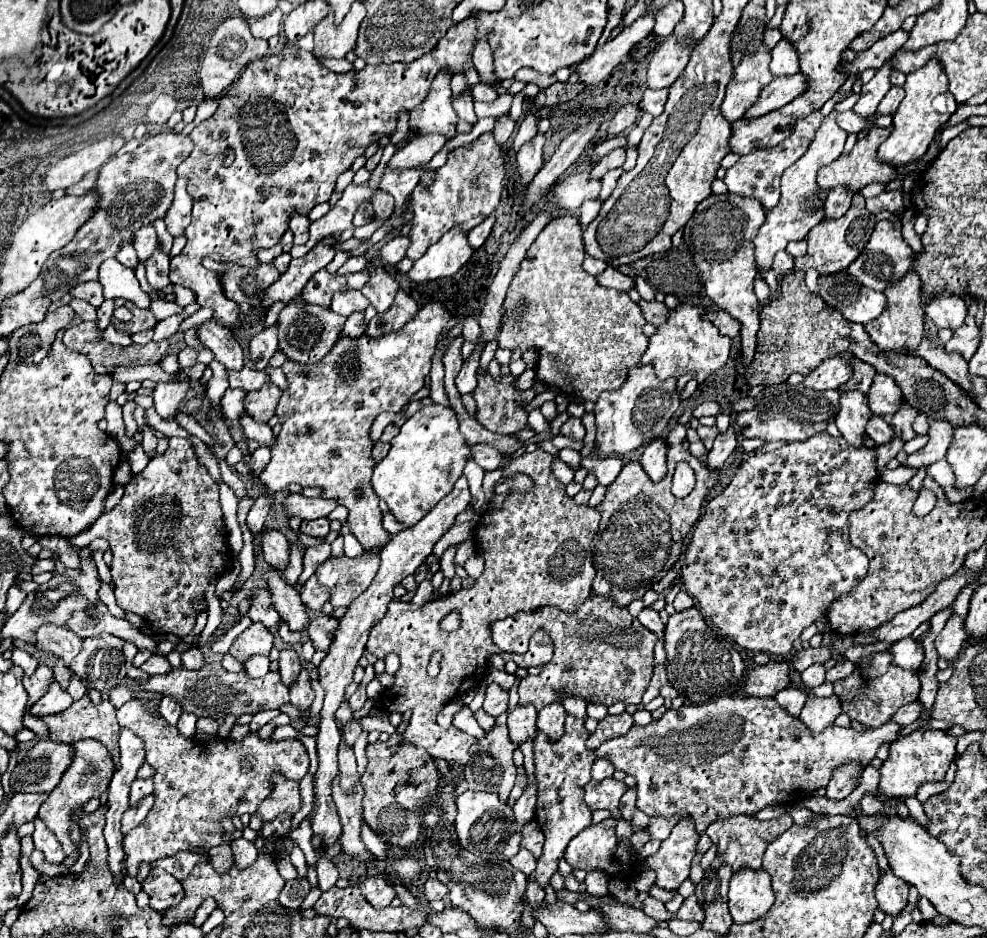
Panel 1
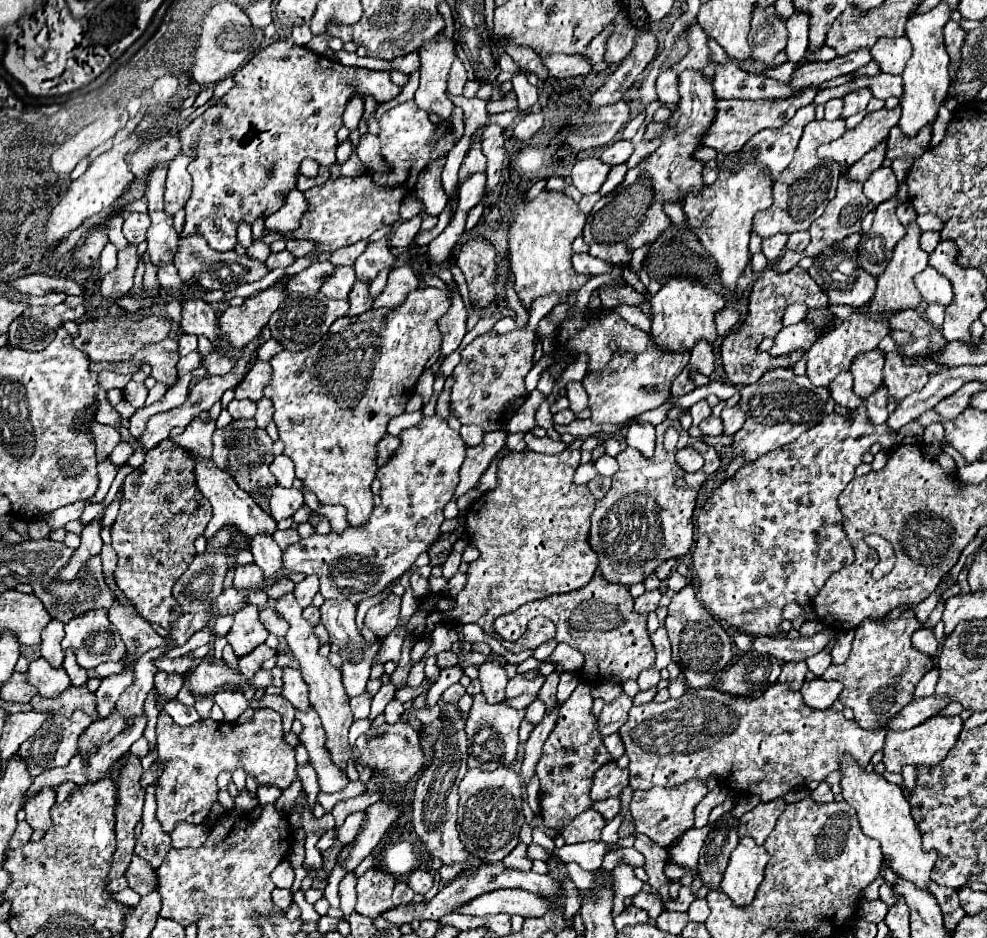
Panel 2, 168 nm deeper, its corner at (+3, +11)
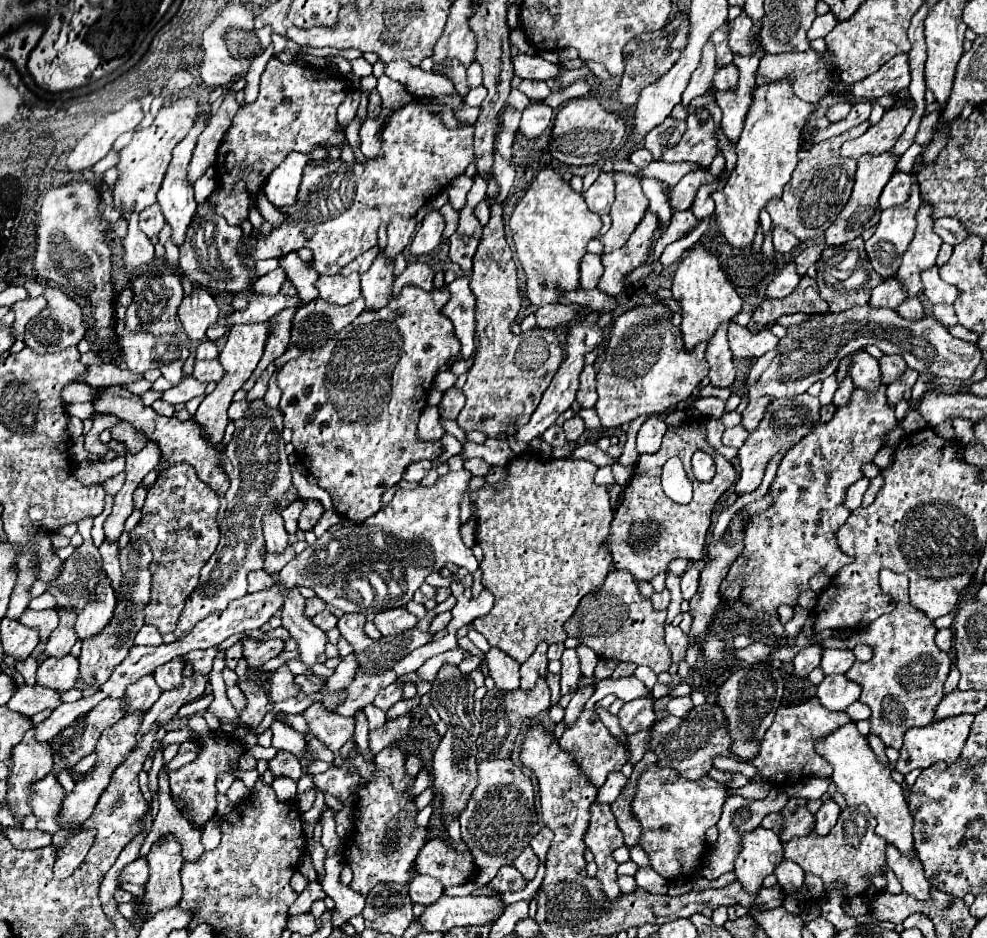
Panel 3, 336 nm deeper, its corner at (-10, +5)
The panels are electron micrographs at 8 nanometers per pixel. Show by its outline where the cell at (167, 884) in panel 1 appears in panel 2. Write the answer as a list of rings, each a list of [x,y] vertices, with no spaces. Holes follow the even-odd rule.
[[[134,855],[132,857],[132,863],[128,865],[128,871],[126,871],[126,877],[128,877],[128,883],[134,891],[138,891],[142,897],[146,893],[150,893],[150,889],[156,889],[158,887],[158,875],[156,875],[156,869],[144,861],[142,857]]]

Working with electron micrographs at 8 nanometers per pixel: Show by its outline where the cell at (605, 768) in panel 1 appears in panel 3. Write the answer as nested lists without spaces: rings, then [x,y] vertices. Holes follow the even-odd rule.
[[[651,729],[649,731],[637,731],[635,735],[629,735],[629,753],[631,763],[639,763],[647,751],[647,743],[651,741]]]

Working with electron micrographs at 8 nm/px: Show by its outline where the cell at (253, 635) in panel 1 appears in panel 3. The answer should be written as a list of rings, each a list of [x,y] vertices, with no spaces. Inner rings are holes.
[[[243,639],[241,643],[243,643],[243,657],[247,659],[247,665],[251,667],[267,663],[269,659],[277,657],[285,649],[283,639],[269,639],[269,641]]]

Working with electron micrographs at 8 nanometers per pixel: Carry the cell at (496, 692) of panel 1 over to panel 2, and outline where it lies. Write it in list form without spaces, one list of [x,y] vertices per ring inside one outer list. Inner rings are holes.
[[[486,661],[484,665],[478,667],[480,669],[480,683],[482,683],[482,695],[486,697],[486,701],[490,703],[498,703],[504,701],[504,689],[508,683],[506,671],[502,665],[498,665],[496,661]]]

